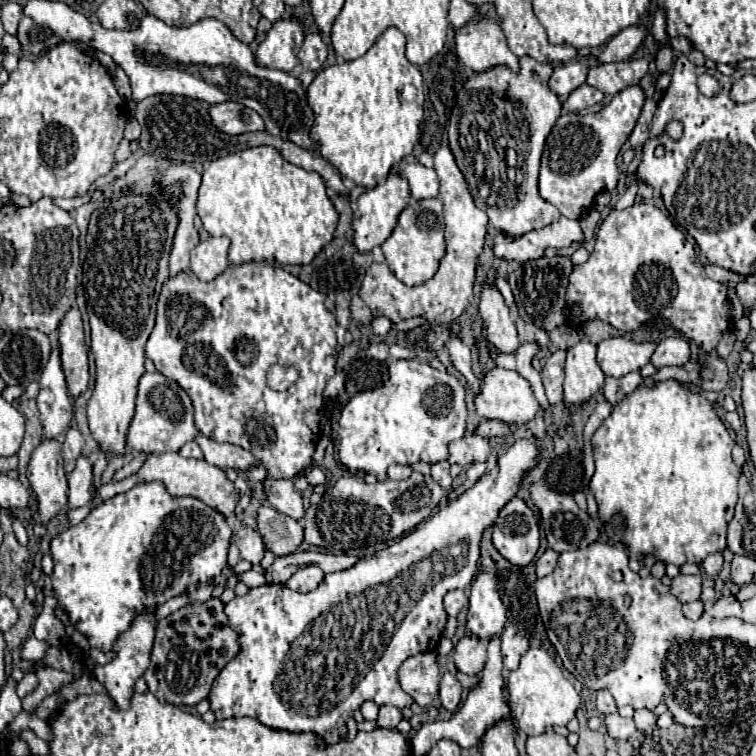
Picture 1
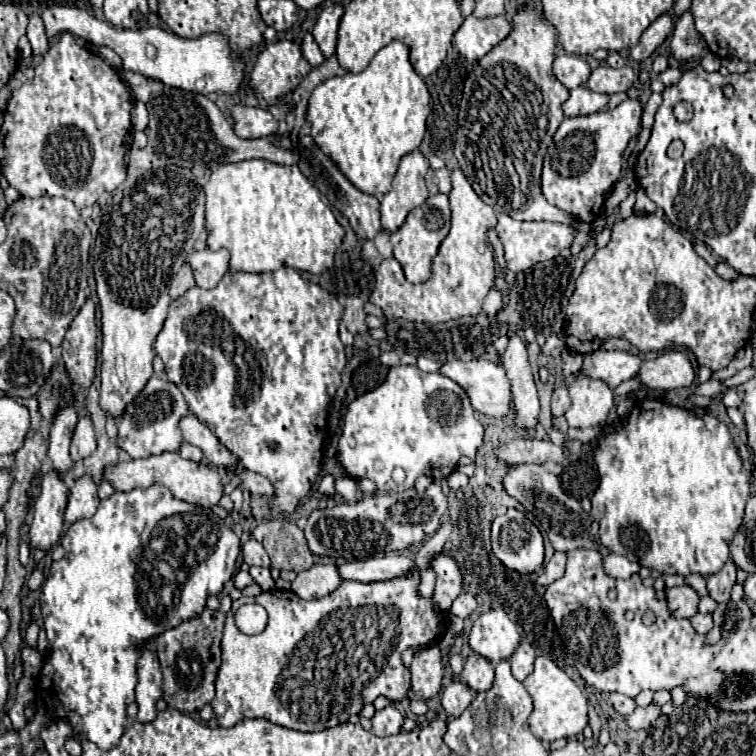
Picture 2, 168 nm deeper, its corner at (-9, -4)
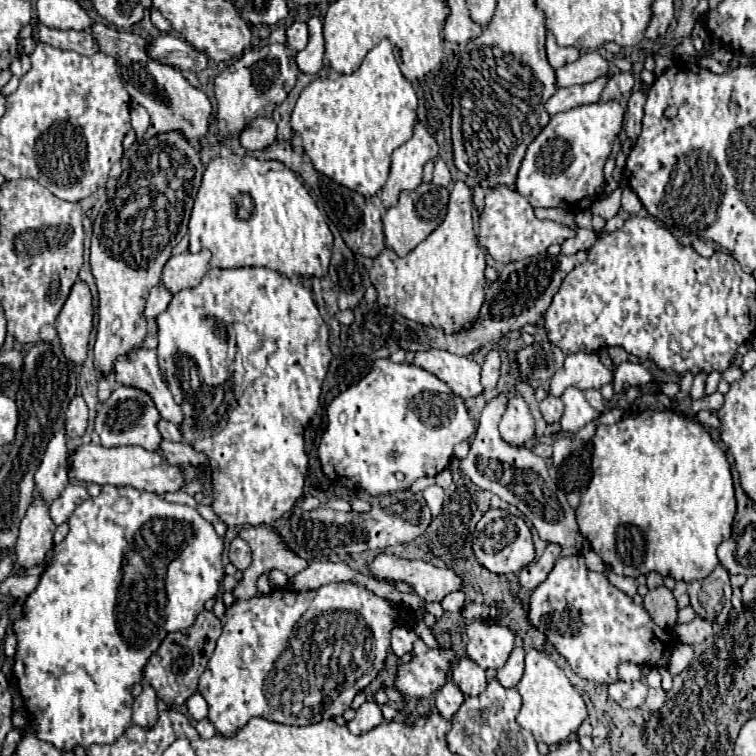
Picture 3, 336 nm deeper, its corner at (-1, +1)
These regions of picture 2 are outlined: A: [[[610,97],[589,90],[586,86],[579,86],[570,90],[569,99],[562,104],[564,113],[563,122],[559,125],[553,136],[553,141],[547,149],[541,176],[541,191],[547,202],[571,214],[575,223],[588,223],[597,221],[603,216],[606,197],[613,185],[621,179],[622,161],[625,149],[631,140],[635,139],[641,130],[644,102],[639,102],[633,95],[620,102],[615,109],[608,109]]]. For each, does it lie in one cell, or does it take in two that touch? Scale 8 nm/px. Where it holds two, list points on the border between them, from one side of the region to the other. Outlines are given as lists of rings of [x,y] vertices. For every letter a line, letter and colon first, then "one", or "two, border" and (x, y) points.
A: two, border (607, 109), (605, 108), (586, 115), (566, 117)

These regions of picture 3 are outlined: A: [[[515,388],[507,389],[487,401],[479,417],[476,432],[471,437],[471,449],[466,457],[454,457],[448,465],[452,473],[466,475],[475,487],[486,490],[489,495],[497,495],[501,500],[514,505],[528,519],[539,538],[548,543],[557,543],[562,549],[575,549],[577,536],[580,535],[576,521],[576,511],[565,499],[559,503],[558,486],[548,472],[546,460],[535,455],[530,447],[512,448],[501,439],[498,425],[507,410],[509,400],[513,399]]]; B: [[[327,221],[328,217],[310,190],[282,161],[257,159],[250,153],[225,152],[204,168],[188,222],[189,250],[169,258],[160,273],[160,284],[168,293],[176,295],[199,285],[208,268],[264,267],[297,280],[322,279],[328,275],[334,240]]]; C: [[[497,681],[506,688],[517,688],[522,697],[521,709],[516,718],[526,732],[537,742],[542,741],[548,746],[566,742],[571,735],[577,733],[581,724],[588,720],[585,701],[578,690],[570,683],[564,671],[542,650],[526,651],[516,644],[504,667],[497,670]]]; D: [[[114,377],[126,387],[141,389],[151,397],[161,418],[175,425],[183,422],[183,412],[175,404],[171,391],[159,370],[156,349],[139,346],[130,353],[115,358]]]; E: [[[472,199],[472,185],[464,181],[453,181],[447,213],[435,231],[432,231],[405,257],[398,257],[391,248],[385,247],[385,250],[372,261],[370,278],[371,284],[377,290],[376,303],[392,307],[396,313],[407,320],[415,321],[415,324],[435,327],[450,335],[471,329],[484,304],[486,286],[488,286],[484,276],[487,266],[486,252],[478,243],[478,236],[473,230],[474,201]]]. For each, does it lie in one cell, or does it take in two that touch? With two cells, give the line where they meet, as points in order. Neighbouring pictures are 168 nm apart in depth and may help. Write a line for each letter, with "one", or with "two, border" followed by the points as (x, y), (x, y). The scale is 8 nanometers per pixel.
A: one
B: two, border (188, 252), (193, 253), (205, 248), (210, 253), (208, 267)
C: two, border (527, 651), (524, 654), (522, 675), (516, 683), (516, 687)
D: one
E: one

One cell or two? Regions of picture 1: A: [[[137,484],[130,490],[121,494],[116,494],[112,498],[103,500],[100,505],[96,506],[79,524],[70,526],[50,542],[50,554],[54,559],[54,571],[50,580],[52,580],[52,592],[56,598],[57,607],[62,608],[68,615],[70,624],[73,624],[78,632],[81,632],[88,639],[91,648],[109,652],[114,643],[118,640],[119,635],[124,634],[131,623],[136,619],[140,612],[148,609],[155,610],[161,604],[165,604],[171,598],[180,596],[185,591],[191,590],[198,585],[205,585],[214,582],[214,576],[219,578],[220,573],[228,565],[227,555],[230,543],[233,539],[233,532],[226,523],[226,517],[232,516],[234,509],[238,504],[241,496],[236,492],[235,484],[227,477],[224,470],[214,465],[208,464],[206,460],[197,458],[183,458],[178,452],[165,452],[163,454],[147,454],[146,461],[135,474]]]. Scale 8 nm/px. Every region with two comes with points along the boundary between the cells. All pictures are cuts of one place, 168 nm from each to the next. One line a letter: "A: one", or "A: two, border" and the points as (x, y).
A: two, border (137, 483), (140, 481), (159, 481), (171, 494), (196, 497), (217, 509), (225, 517)

